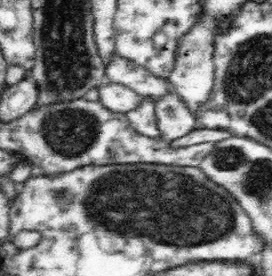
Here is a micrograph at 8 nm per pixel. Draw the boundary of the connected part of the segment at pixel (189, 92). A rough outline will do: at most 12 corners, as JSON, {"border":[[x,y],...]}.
{"border":[[211,17],[179,42],[169,82],[199,114],[215,87]]}

